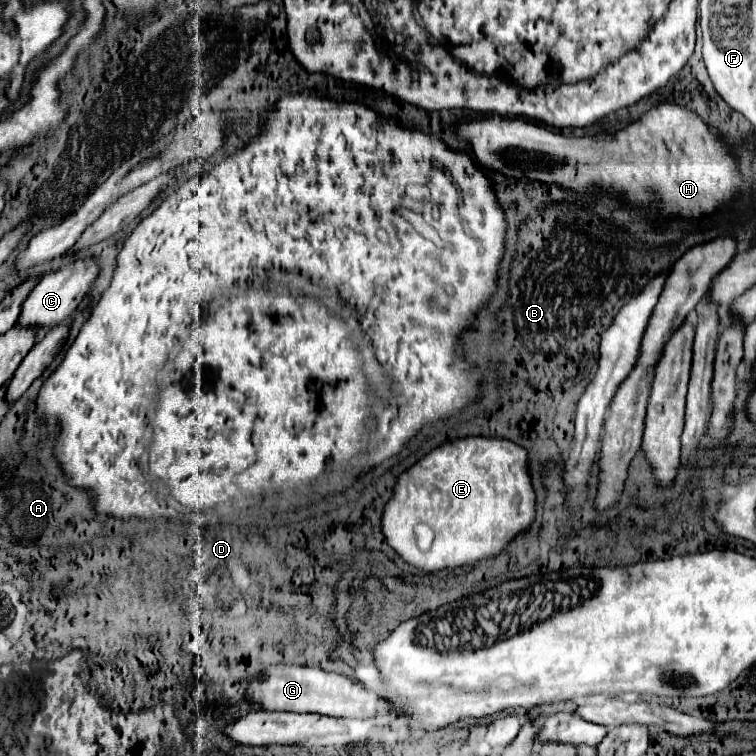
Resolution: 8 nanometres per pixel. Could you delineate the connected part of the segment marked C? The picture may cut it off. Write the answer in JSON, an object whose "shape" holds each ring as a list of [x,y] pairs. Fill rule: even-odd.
{"shape":[[[81,259],[81,261],[77,261],[69,267],[63,267],[51,275],[45,275],[29,291],[29,297],[23,301],[21,317],[17,319],[17,325],[21,325],[23,329],[35,329],[35,331],[41,329],[41,335],[43,335],[43,331],[65,323],[71,317],[71,313],[77,309],[81,299],[87,295],[97,273],[99,273],[99,265],[95,263],[95,259]]]}

